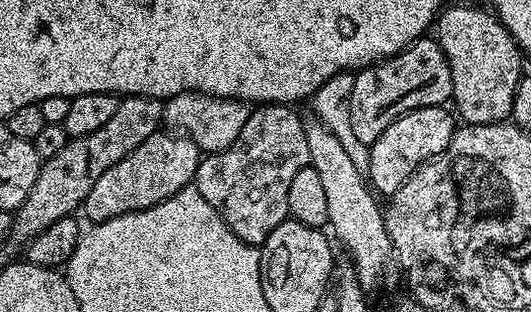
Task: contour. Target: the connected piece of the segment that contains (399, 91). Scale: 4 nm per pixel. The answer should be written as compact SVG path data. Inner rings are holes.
M420 38L396 56L355 72L349 98L349 122L357 142L371 145L397 118L418 108L437 108L451 100L451 71L438 39Z

